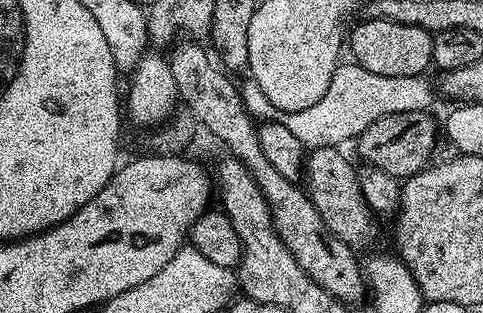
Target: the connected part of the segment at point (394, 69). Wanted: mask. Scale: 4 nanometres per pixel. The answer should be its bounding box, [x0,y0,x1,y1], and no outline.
[346,19,433,77]

